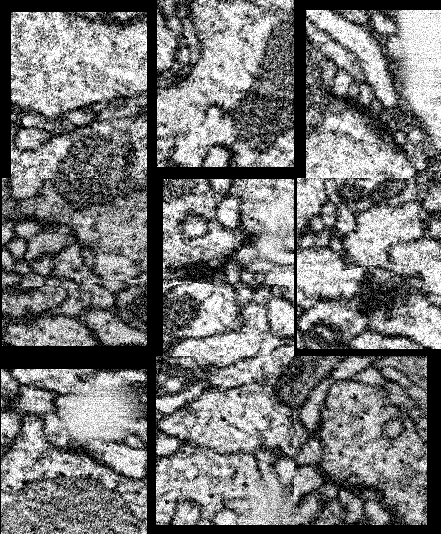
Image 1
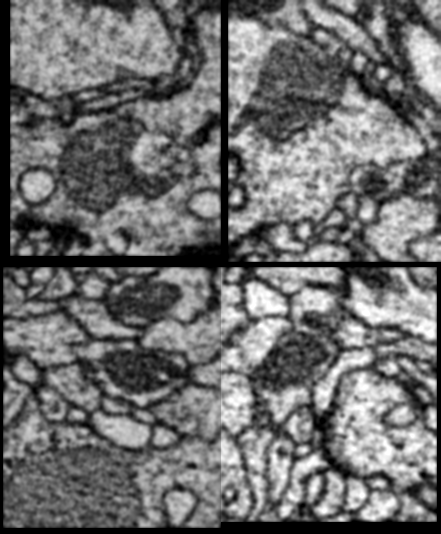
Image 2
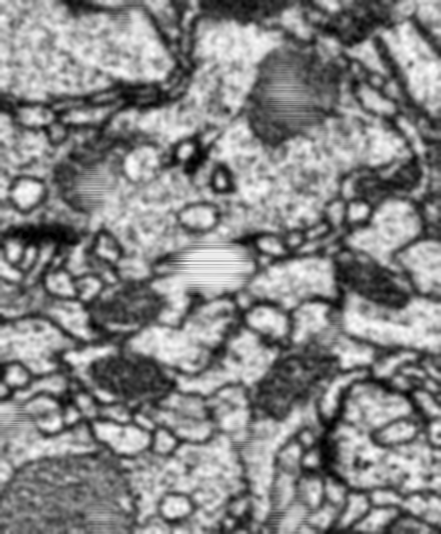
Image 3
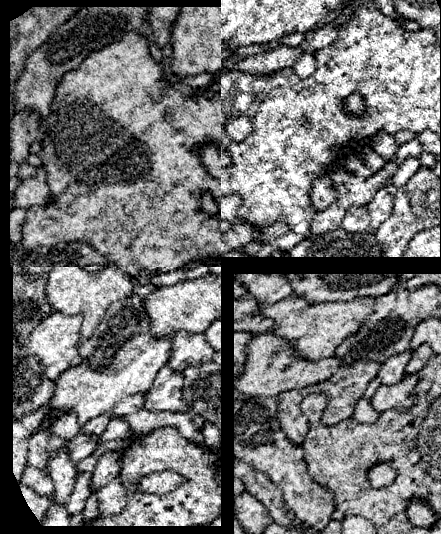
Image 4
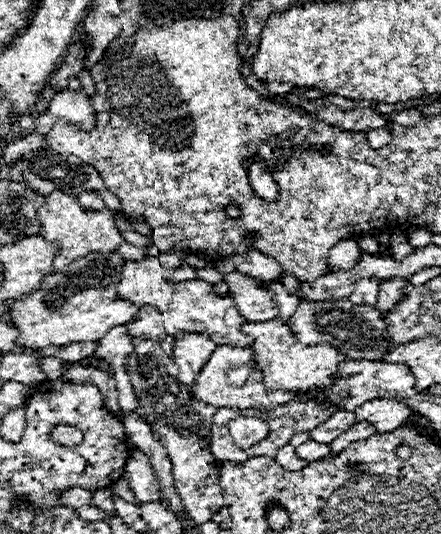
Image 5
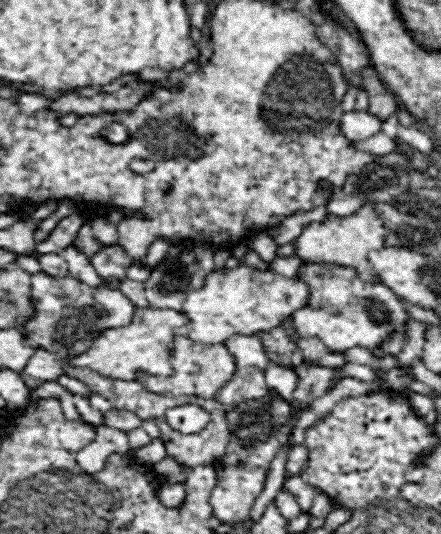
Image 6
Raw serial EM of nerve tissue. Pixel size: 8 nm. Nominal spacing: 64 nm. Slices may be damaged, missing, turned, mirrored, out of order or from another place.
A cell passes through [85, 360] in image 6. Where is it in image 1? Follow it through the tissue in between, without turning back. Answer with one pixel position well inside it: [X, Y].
[222, 355]

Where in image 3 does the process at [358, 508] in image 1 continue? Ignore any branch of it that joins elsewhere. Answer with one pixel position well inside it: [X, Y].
[357, 505]

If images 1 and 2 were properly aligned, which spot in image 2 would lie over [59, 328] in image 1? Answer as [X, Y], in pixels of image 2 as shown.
[60, 323]

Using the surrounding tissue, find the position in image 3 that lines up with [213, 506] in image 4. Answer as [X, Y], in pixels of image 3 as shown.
[346, 479]

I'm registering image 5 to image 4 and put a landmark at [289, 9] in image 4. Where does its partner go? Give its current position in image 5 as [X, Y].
[387, 79]

